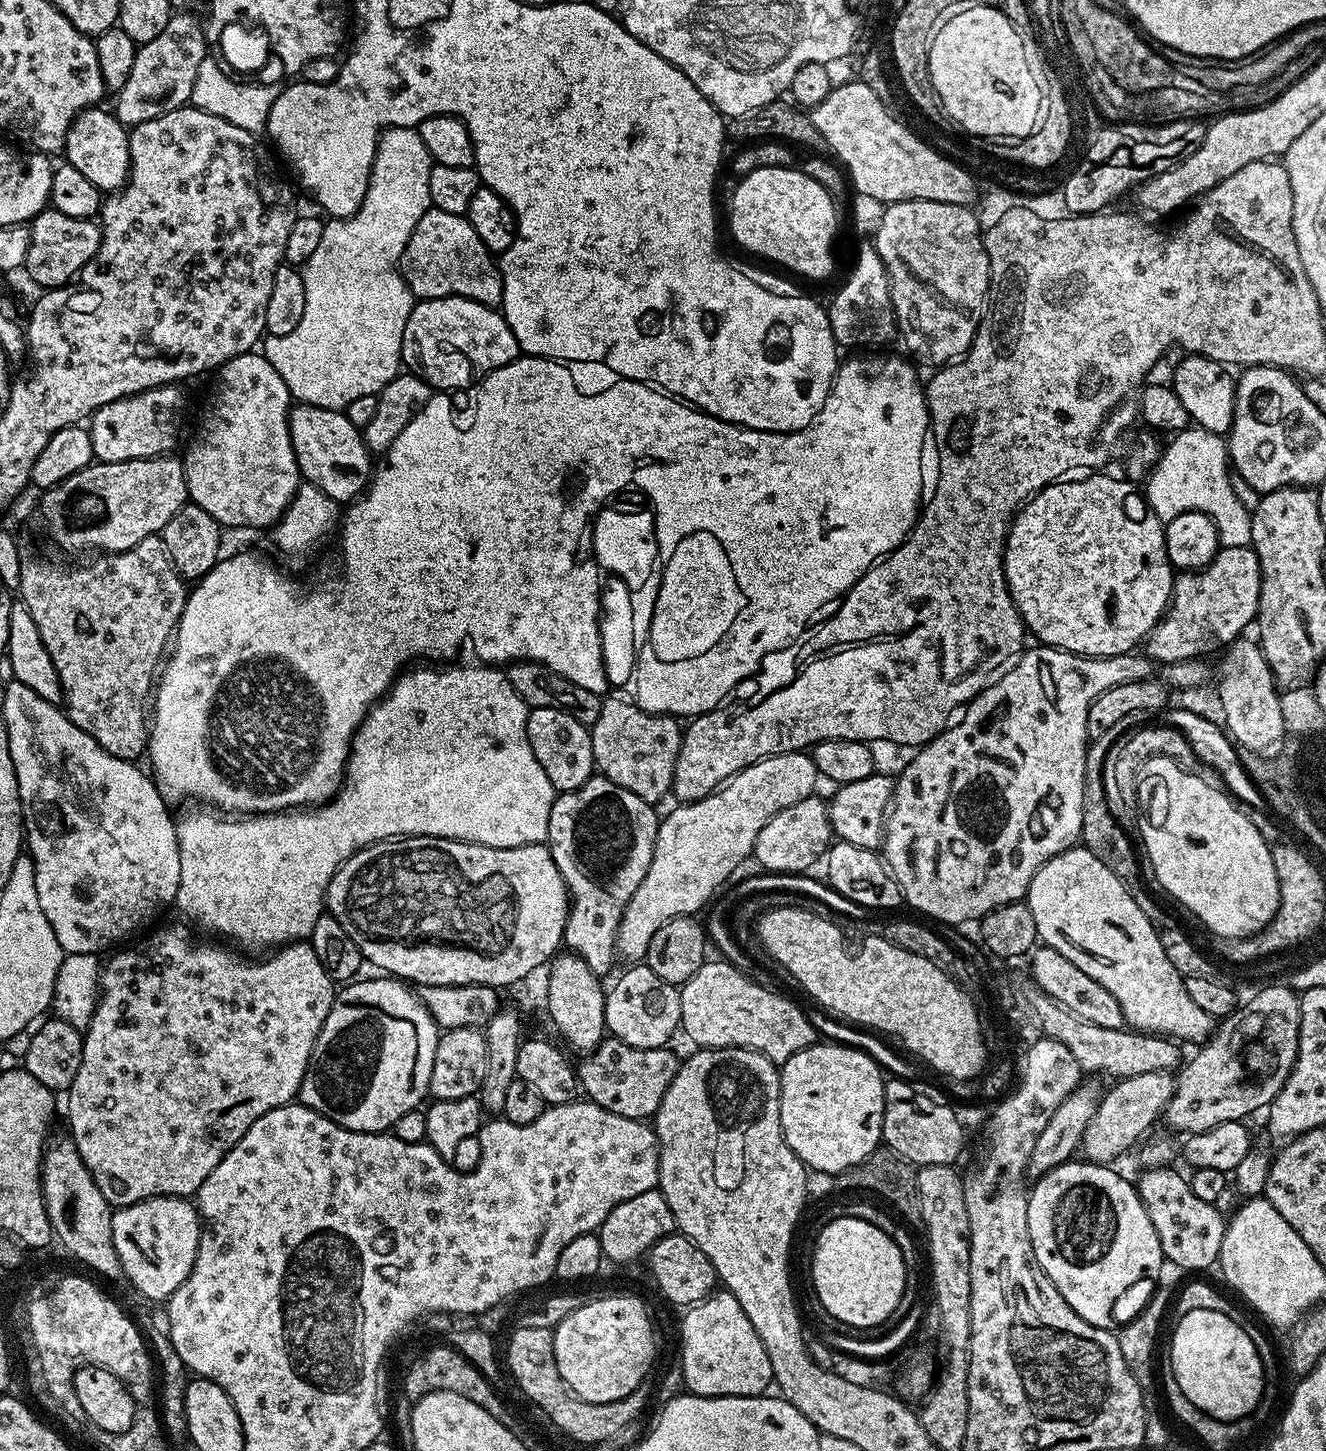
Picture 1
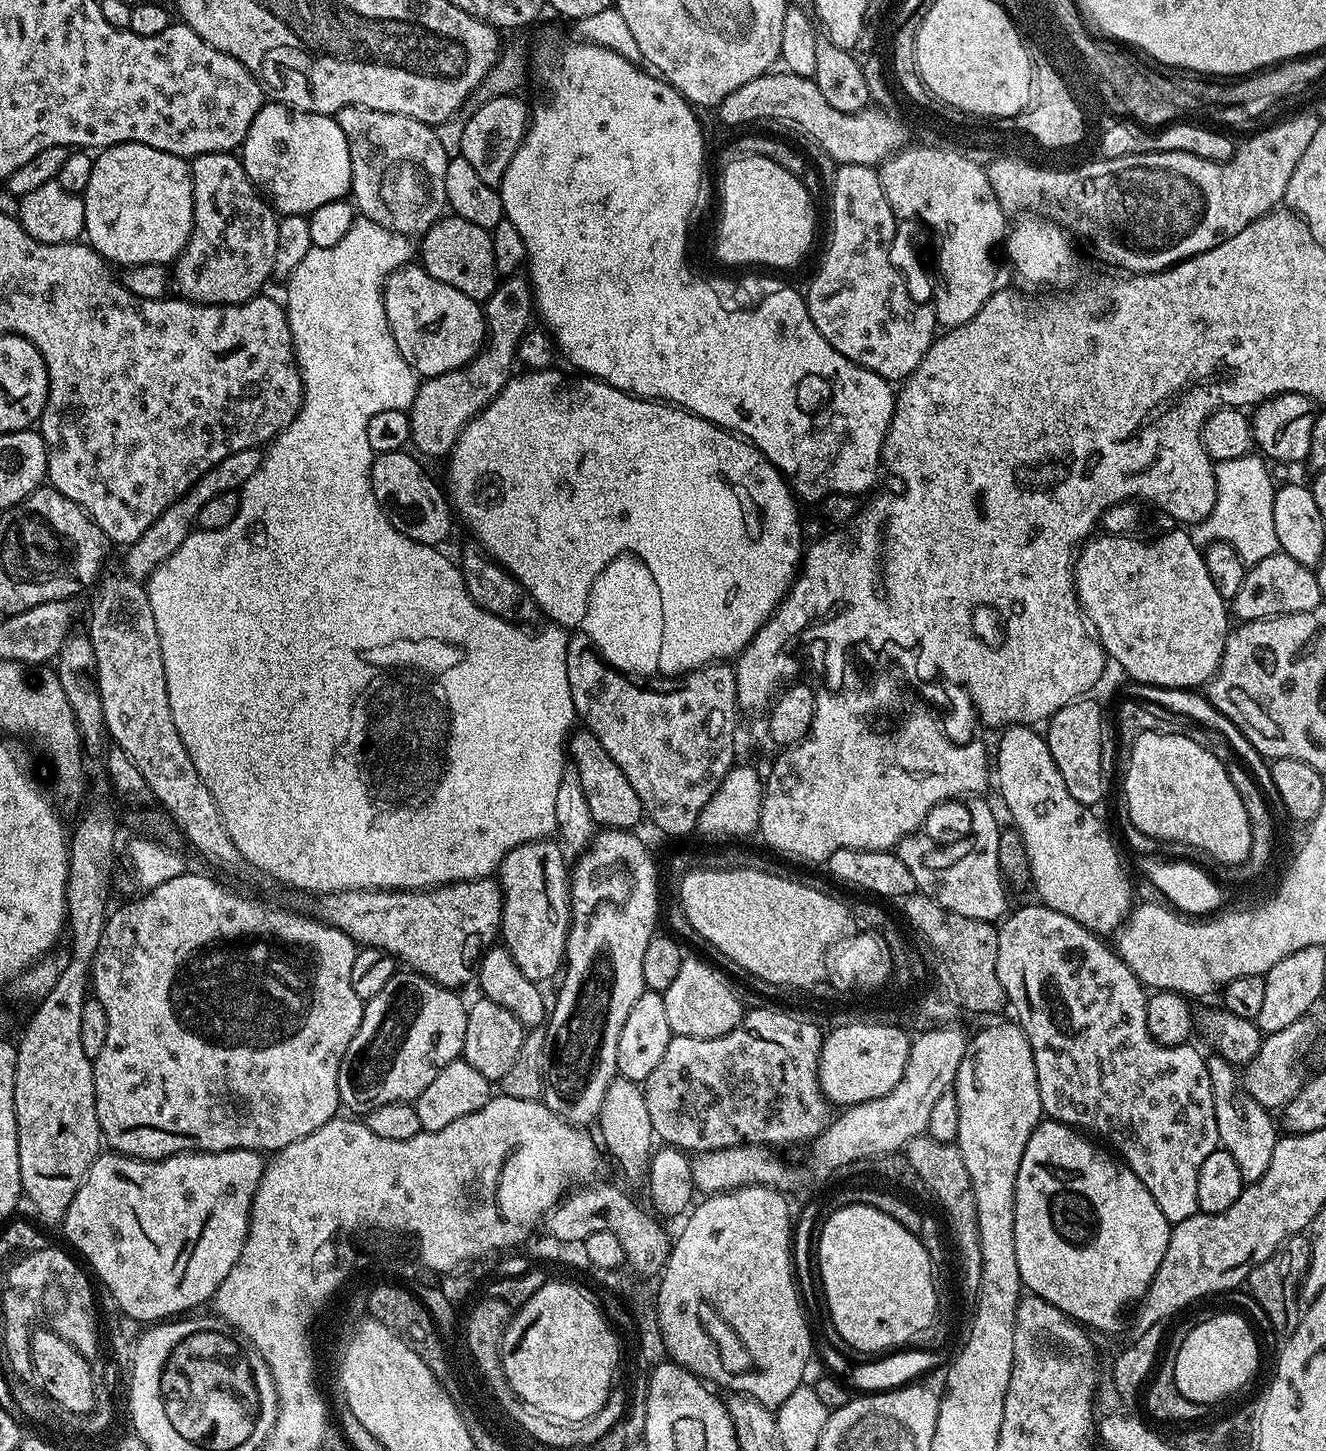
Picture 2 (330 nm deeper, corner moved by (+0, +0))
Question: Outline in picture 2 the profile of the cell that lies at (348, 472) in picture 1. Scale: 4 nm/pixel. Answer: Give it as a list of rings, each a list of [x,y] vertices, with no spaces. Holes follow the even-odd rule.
[[[408,450],[379,453],[372,462],[372,495],[378,498],[386,518],[390,518],[398,534],[406,534],[406,538],[414,542],[440,546],[452,532],[454,512],[445,489],[432,481],[431,474],[424,472],[419,462]]]

